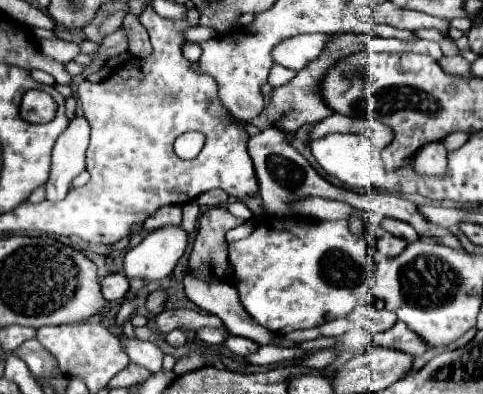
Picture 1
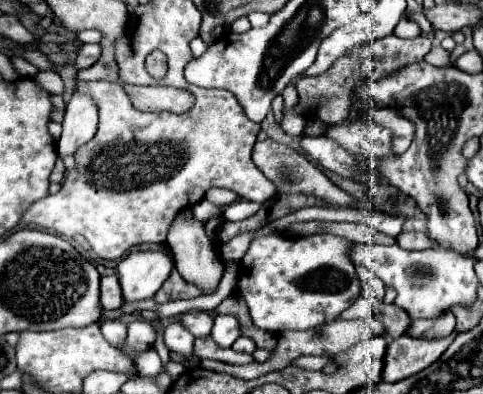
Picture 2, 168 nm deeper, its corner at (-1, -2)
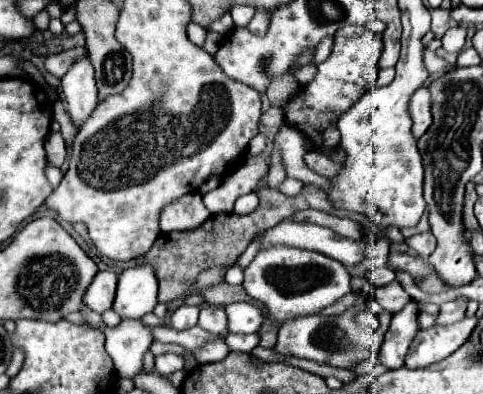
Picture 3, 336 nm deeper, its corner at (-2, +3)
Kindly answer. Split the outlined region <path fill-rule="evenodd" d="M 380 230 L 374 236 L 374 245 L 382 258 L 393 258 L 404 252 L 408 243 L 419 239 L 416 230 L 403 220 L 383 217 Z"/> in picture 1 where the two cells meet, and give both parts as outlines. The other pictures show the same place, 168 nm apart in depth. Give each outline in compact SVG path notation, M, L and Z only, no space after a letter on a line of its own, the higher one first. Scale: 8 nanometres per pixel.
M383 217L382 222L380 222L380 229L386 230L392 235L400 236L401 239L408 240L412 243L416 239L419 239L416 230L407 222L403 220L395 220L390 217Z
M380 229L374 236L374 245L378 249L377 253L382 258L393 258L404 252L409 241L401 239L400 236L392 235L392 233Z

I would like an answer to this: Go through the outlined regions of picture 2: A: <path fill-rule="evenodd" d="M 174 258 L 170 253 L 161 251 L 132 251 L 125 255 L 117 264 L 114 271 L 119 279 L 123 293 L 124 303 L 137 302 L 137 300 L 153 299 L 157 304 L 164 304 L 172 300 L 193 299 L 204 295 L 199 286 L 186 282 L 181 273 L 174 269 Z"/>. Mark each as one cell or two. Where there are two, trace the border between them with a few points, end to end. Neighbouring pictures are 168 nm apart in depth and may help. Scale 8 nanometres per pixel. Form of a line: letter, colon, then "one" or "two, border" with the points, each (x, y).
A: two, border (174, 269), (162, 282), (154, 297)

